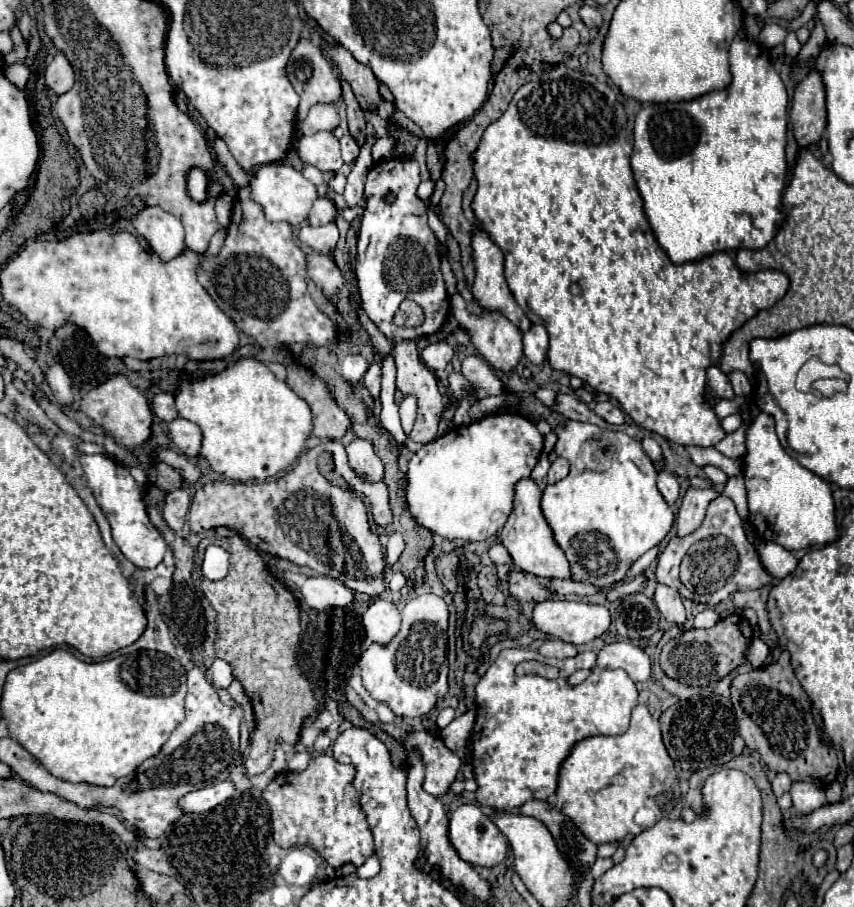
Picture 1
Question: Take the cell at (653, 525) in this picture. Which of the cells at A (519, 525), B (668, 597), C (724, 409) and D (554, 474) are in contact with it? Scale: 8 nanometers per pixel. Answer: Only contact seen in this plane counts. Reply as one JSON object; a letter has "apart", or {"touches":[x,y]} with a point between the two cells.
{"A":{"touches":[553,536]},"B":"apart","C":"apart","D":{"touches":[567,472]}}

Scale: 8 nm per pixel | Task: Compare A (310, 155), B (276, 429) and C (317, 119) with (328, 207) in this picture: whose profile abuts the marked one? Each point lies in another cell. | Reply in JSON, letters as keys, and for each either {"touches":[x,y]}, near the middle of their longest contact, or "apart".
{"A":"apart","B":"apart","C":"apart"}

